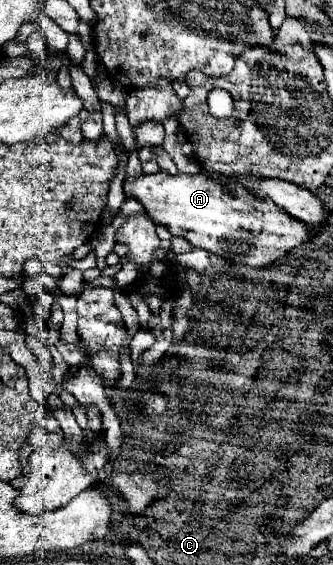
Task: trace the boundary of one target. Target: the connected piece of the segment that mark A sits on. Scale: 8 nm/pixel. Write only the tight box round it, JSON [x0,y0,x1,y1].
[125,173,309,267]

